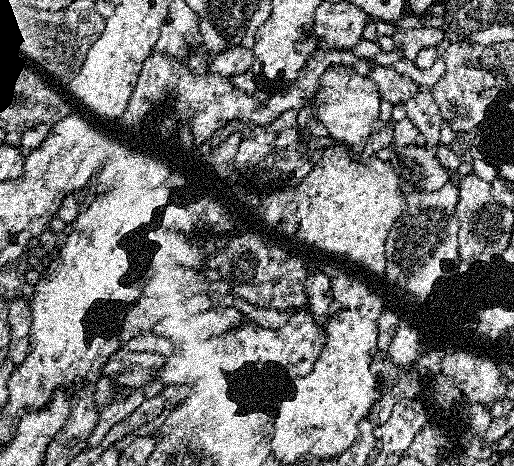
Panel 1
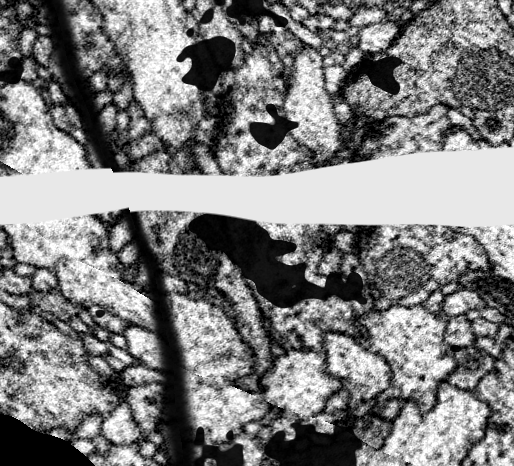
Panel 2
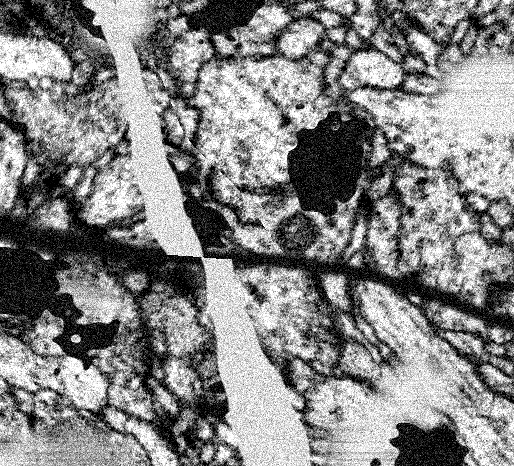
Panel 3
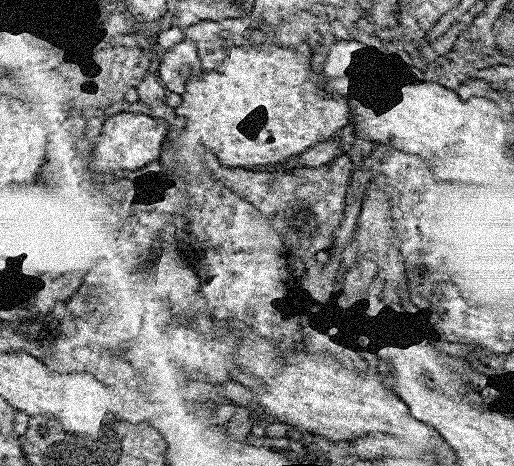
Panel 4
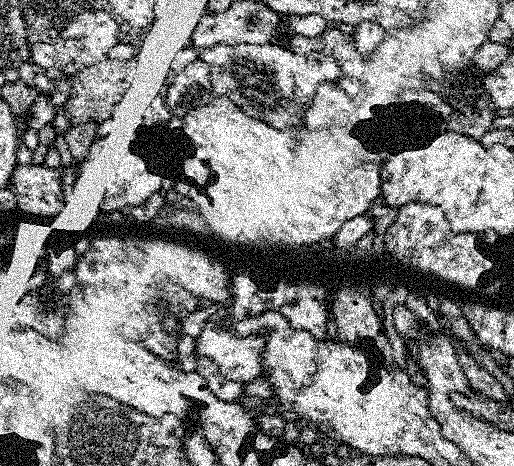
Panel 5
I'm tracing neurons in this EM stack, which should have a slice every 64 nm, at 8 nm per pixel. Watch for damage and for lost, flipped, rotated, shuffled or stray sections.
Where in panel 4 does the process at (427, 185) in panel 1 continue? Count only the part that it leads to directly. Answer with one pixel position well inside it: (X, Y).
(182, 62)

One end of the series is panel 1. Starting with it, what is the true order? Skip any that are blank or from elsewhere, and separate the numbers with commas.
1, 5, 4, 3, 2

